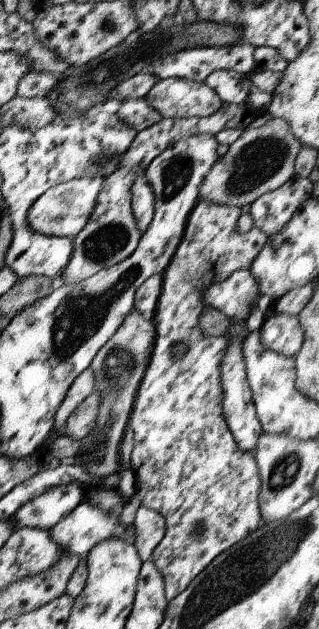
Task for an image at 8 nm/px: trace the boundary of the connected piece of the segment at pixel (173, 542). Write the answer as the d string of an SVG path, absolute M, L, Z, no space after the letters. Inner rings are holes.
M198 201L194 207L194 210L188 217L188 222L182 235L182 241L176 249L176 253L172 257L170 264L163 272L163 285L161 295L156 305L156 312L153 318L153 324L156 329L156 340L154 341L154 348L148 368L146 369L144 378L138 387L136 393L136 400L134 401L134 408L129 420L129 425L132 426L134 431L134 449L132 450L132 457L130 457L131 469L136 471L136 492L140 495L142 501L141 506L148 507L157 513L160 513L161 517L164 517L166 534L162 537L162 541L156 545L154 551L152 551L152 563L156 565L156 569L160 571L162 579L164 579L164 591L166 601L170 602L174 597L178 597L180 593L184 592L184 589L193 583L193 580L200 574L208 565L220 555L220 553L226 552L228 547L236 545L238 541L242 541L244 537L248 537L250 533L257 531L262 525L260 519L260 505L258 505L258 493L260 493L260 475L258 475L258 465L256 465L256 459L254 459L254 453L248 451L240 451L234 436L230 432L228 425L226 424L226 417L224 417L224 391L222 391L222 359L224 359L224 353L230 345L230 341L226 337L218 336L206 336L200 329L200 315L204 313L204 301L202 301L202 291L212 285L212 283L222 283L226 281L232 273L238 271L238 269L249 270L252 267L252 261L258 257L258 253L262 251L264 245L267 244L267 237L264 233L255 226L248 231L248 233L240 233L236 230L236 223L242 215L242 209L240 207L230 207L230 205L217 205L216 203L210 203L210 201ZM178 344L186 344L187 350L180 360L174 360L174 353L172 348Z

